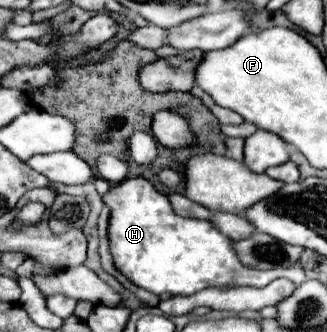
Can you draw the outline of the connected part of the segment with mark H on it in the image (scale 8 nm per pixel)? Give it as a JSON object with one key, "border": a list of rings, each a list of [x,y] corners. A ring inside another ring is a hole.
{"border":[[[132,178],[114,186],[104,204],[112,210],[110,218],[110,250],[116,268],[136,286],[154,294],[194,294],[206,286],[266,286],[276,278],[288,278],[300,286],[306,276],[300,264],[282,270],[254,270],[240,264],[232,252],[232,240],[216,230],[208,220],[182,218],[172,210],[170,200],[160,194],[148,180]]]}

